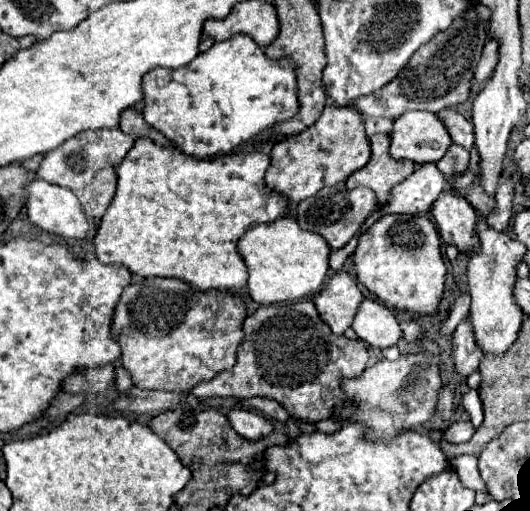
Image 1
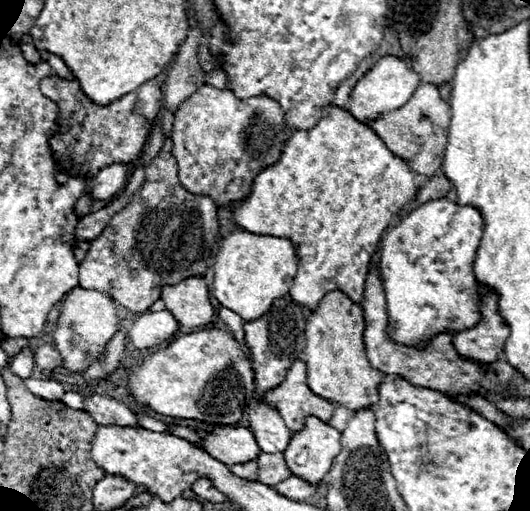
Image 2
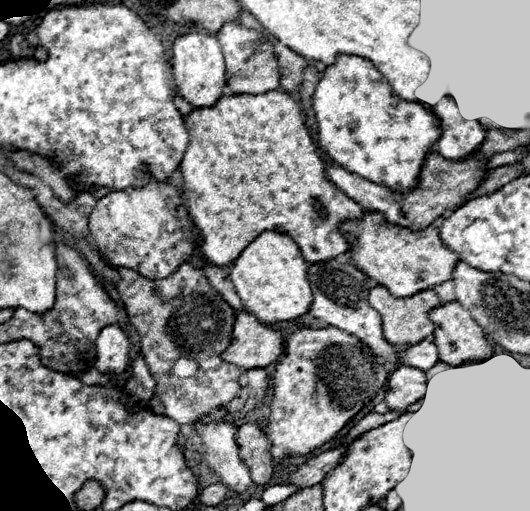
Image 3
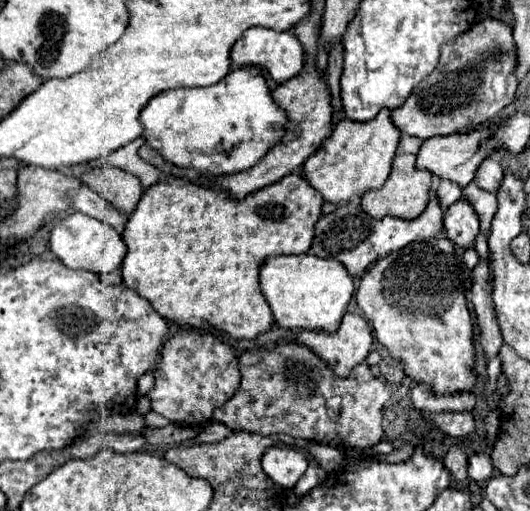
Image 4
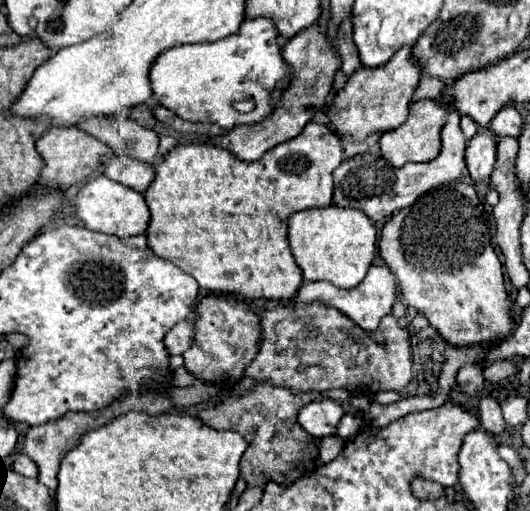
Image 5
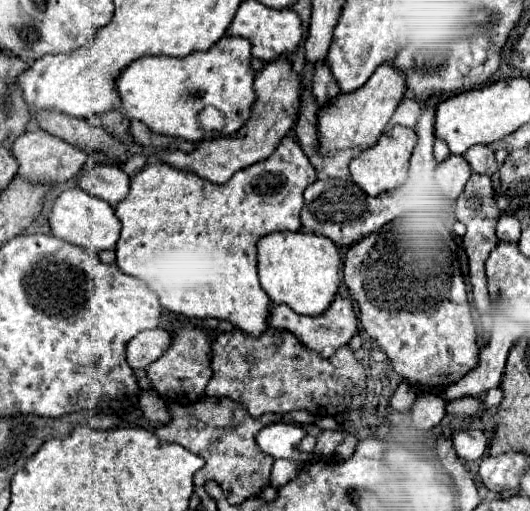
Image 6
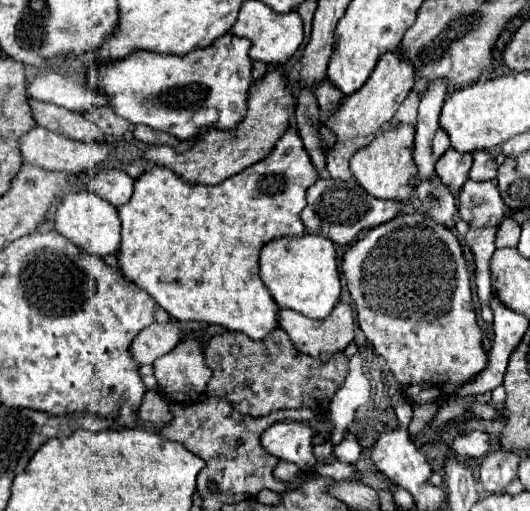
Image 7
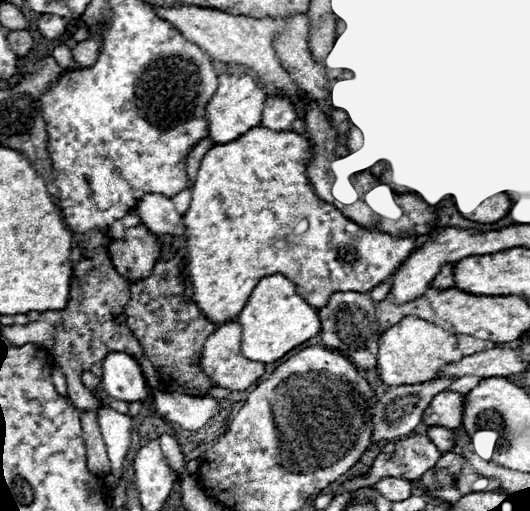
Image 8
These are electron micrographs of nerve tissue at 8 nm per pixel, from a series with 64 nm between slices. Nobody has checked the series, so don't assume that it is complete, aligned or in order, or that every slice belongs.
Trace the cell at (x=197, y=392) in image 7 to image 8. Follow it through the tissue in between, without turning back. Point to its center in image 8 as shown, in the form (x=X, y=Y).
(x=134, y=257)

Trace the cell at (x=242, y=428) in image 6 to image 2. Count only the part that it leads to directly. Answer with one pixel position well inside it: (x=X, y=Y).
(x=85, y=131)

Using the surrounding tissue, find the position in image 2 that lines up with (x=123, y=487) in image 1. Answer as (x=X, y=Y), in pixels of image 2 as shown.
(x=109, y=33)

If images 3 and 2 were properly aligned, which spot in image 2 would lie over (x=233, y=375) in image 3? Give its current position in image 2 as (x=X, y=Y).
(x=150, y=299)

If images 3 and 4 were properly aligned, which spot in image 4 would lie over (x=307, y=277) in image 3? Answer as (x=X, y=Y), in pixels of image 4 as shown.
(x=318, y=258)

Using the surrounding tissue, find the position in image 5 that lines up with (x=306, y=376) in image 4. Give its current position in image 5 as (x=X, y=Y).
(x=333, y=327)

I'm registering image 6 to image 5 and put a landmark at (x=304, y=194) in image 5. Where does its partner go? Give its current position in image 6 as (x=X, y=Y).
(x=271, y=215)

